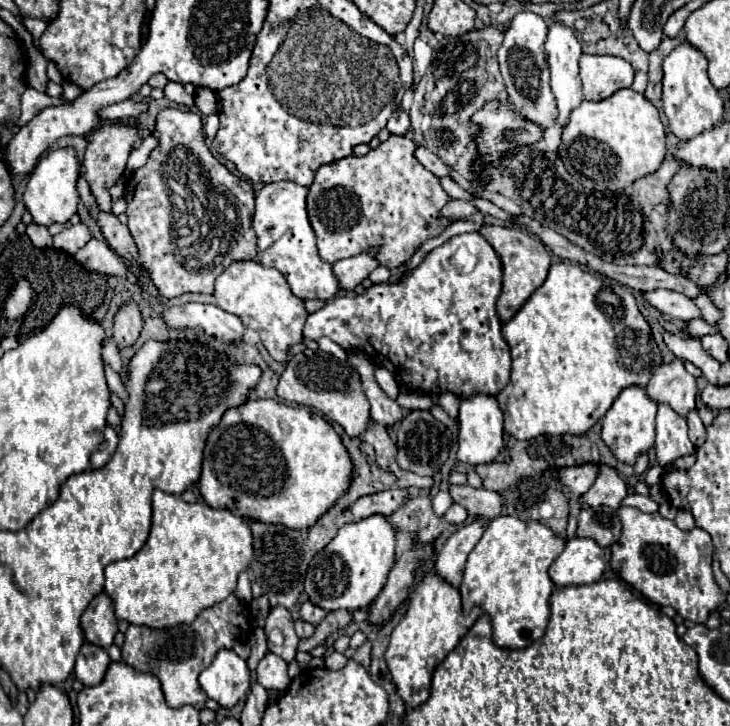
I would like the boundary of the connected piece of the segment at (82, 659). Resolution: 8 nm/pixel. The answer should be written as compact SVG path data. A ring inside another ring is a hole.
M82 644L74 674L84 686L96 686L102 682L102 676L106 674L106 668L110 664L108 652L104 648L98 648L94 644Z

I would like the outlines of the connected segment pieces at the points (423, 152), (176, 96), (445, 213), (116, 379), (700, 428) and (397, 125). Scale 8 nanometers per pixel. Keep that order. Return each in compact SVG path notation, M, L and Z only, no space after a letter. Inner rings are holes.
M416 146L414 156L416 156L416 160L418 160L426 170L430 170L432 174L436 174L436 176L448 176L448 166L446 166L438 156L434 156L428 148Z
M168 82L166 88L164 88L164 96L170 100L170 102L176 102L176 104L182 104L186 108L192 108L194 106L194 100L190 94L186 94L184 86L178 84L178 82Z
M448 200L438 216L448 220L448 224L452 224L458 220L468 220L476 212L478 212L478 208L470 200Z
M104 364L104 374L106 374L106 382L108 382L108 388L118 394L122 398L122 402L126 400L126 386L122 384L122 378L118 372L114 372L108 364Z
M696 410L688 412L686 420L688 420L688 434L690 434L690 442L692 442L696 448L698 448L698 446L702 446L702 444L706 442L706 428L704 428L704 424L702 424L702 420L700 420L698 412L696 412Z
M402 110L394 112L394 114L390 116L388 124L386 124L386 130L388 130L390 134L406 134L406 132L410 130L410 118L408 118L408 114L404 114Z

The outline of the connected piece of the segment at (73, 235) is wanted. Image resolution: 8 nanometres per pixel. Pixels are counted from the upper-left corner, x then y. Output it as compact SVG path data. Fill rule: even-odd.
M76 224L70 228L64 228L60 234L54 236L54 246L84 246L90 240L90 230L86 224Z

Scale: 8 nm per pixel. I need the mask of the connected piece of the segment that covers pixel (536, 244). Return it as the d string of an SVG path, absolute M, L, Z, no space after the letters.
M488 226L480 234L486 236L486 240L494 246L498 256L502 258L504 280L502 280L502 294L496 302L496 310L500 320L506 322L518 312L518 308L530 298L530 294L544 284L550 268L550 254L546 252L542 240L538 240L538 236L534 236L522 226Z

